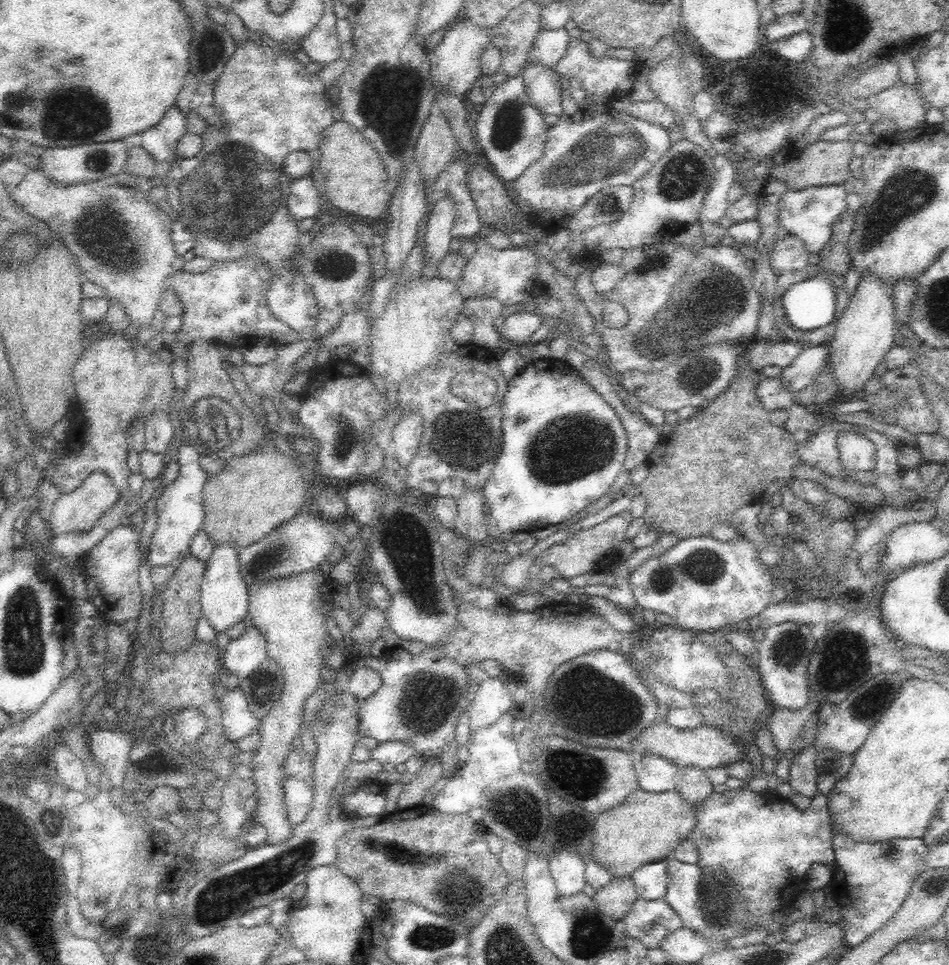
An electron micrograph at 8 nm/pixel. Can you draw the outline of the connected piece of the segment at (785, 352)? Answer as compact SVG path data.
M758 340L748 352L749 364L755 368L764 368L764 366L773 364L785 369L789 364L792 364L802 352L800 344L792 342L772 343Z

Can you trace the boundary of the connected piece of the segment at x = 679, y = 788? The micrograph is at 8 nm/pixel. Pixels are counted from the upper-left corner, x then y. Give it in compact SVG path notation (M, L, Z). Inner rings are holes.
M680 767L676 772L676 791L686 802L696 806L706 801L713 794L713 785L707 776L706 769L697 767Z

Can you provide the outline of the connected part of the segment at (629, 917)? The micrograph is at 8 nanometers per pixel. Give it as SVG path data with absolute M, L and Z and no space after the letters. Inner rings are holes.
M638 897L623 920L626 936L642 941L647 949L659 948L666 936L683 927L681 918L663 899Z

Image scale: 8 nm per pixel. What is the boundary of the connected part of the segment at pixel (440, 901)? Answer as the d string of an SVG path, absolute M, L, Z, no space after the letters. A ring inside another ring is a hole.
M420 804L389 813L372 827L346 831L336 845L338 856L334 863L360 887L363 897L414 902L434 914L452 918L455 923L468 923L472 928L504 896L509 883L509 875L501 867L498 855L488 847L486 834L484 823L474 822L467 813L440 812L431 805Z

